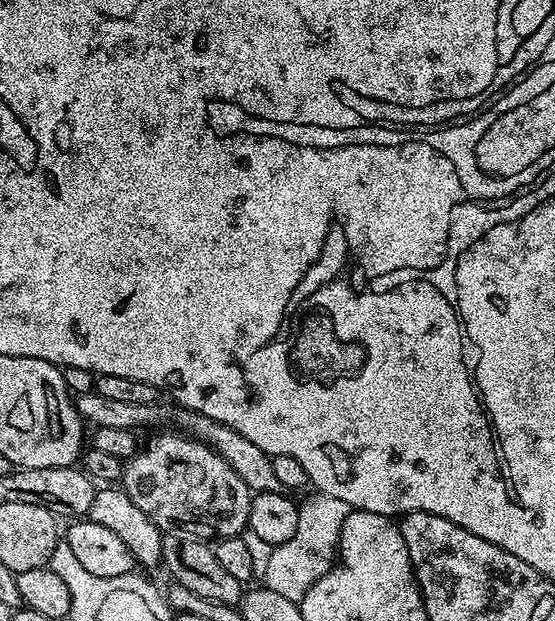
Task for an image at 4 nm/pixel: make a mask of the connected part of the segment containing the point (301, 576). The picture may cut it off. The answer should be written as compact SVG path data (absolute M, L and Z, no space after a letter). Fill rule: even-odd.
M312 492L305 502L299 503L298 529L294 536L281 546L271 547L268 559L263 559L263 585L270 587L278 596L286 596L286 600L299 603L305 592L331 570L338 558L340 533L342 524L350 512L346 500L338 500L338 496Z

